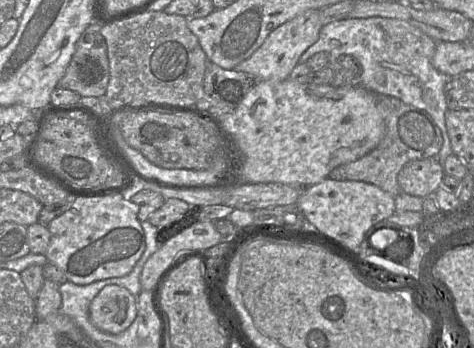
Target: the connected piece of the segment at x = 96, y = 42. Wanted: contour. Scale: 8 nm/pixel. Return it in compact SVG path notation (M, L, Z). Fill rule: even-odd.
M92 21L79 37L72 59L58 87L77 92L81 97L100 97L105 95L109 79L107 44L101 34L101 25Z

